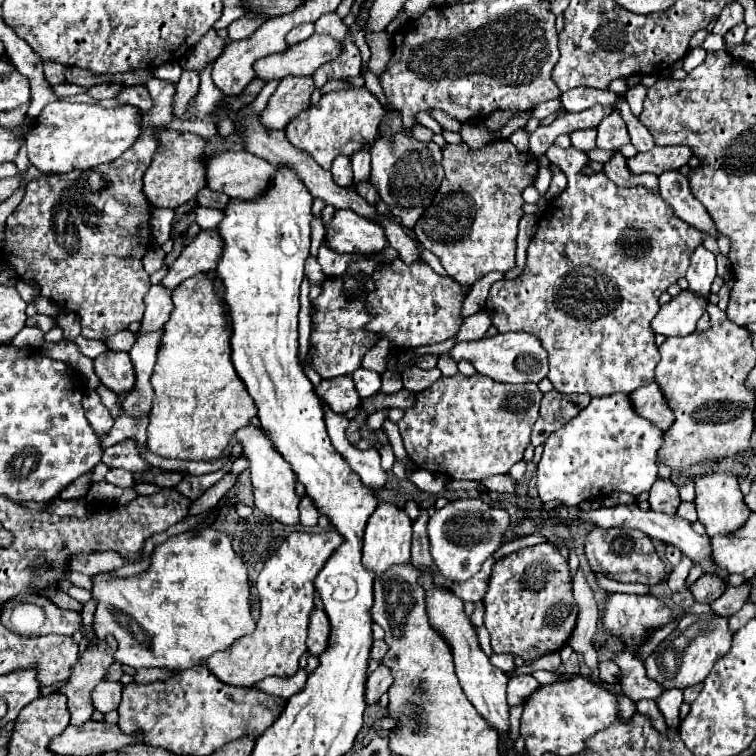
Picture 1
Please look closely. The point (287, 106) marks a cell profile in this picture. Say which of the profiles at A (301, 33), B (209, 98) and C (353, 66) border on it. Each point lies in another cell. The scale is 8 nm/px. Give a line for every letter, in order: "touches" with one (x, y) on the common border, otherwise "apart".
A: apart
B: apart
C: touches (313, 81)

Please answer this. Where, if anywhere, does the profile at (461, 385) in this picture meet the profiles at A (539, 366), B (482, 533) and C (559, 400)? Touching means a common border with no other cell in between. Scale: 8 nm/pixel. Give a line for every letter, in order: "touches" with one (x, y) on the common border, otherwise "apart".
A: touches (504, 382)
B: apart
C: touches (536, 419)

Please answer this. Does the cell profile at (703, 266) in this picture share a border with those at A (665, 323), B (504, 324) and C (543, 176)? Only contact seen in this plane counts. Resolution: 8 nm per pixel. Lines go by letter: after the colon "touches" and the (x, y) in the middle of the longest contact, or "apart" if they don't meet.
A: touches (696, 295)
B: touches (691, 257)
C: apart

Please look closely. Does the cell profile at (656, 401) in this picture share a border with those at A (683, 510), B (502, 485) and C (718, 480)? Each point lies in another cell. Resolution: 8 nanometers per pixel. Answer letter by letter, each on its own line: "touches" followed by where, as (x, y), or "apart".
A: apart
B: apart
C: apart

